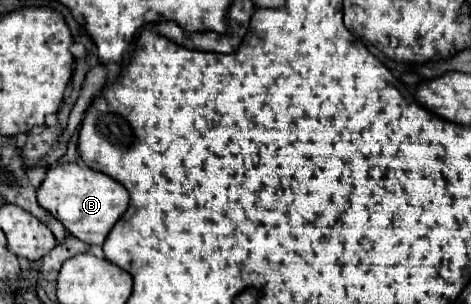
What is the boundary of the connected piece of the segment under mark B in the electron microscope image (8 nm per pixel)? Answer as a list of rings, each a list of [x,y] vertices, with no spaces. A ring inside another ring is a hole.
[[[54,164],[48,168],[36,194],[38,204],[60,220],[72,236],[86,244],[104,244],[112,226],[120,220],[130,204],[130,194],[120,186],[120,182],[80,164]]]

